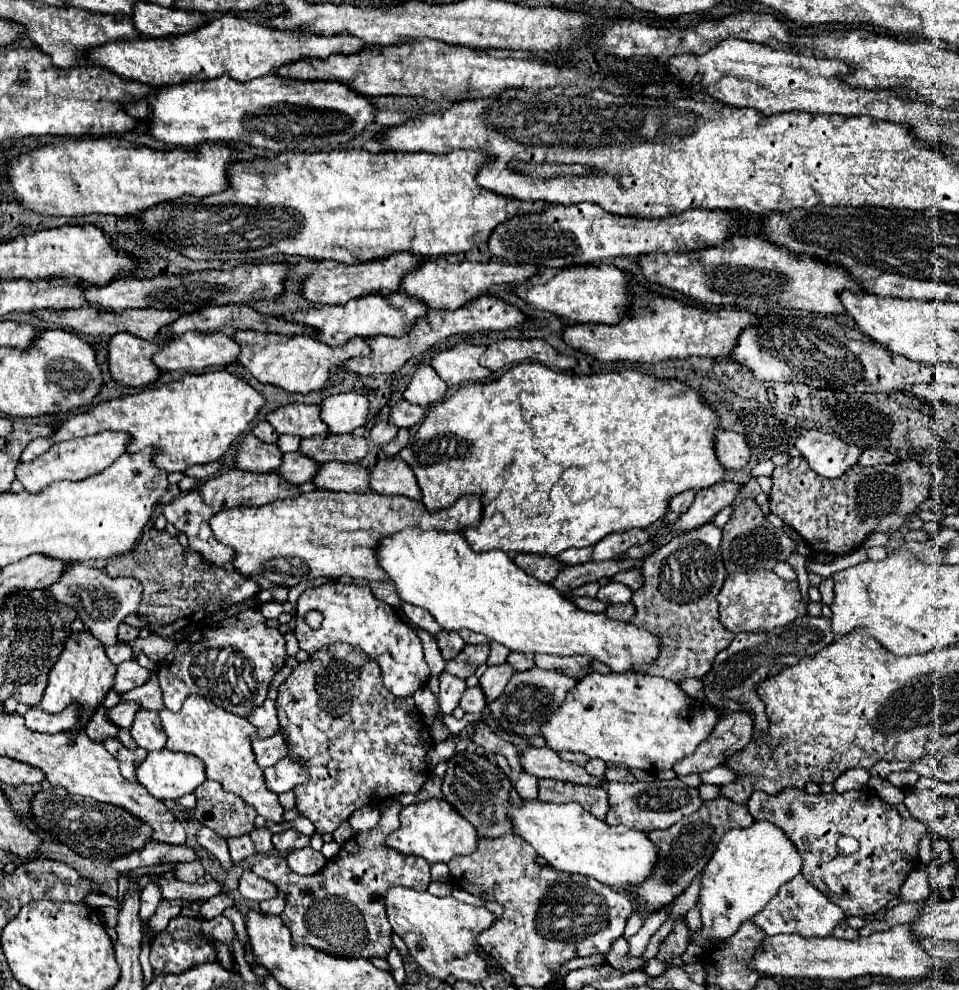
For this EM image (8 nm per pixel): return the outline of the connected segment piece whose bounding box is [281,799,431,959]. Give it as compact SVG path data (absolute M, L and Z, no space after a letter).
M389 799L389 803L391 805L381 813L379 827L349 839L317 875L301 877L285 865L283 875L295 875L295 883L291 881L285 887L287 901L281 919L289 925L293 941L299 945L305 943L333 955L363 959L385 957L395 947L391 941L393 929L385 913L385 893L397 885L427 891L431 883L431 865L423 857L405 857L403 853L397 853L397 849L385 845L385 837L401 827L401 805L393 799Z

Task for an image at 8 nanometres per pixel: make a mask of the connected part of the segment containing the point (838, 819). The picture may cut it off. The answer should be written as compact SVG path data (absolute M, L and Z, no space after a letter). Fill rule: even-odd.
M793 787L783 789L775 795L755 791L747 801L747 809L755 821L769 821L791 837L803 859L803 877L819 891L823 891L833 903L845 909L847 915L877 915L881 909L887 907L891 899L901 893L907 875L919 861L917 843L921 835L927 833L925 825L921 825L917 819L903 819L897 809L881 801L873 789L845 793L831 791L819 795L809 795Z

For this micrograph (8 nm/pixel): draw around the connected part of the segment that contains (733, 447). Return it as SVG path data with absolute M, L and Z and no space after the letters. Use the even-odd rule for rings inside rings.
M719 429L715 435L715 451L719 461L727 467L727 469L743 469L749 459L751 459L751 449L747 445L747 441L733 431L725 431Z

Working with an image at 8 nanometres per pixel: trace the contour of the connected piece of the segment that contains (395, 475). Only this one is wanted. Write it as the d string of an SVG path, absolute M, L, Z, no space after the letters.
M399 457L383 459L371 469L371 489L381 495L403 495L409 499L421 499L421 489L413 471Z

